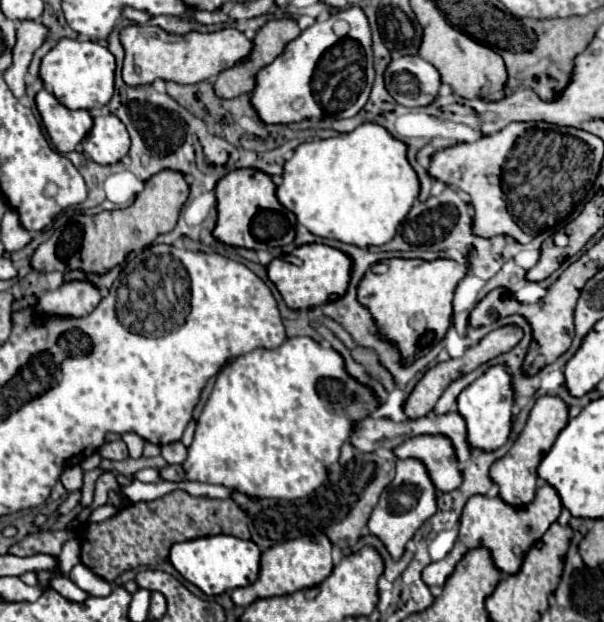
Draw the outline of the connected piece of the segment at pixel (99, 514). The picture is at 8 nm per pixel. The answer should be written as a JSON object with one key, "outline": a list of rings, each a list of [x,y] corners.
{"outline":[[[105,504],[105,506],[101,506],[92,512],[89,521],[101,522],[111,518],[115,512],[117,512],[117,508],[115,508],[115,506],[111,506],[111,504]]]}

